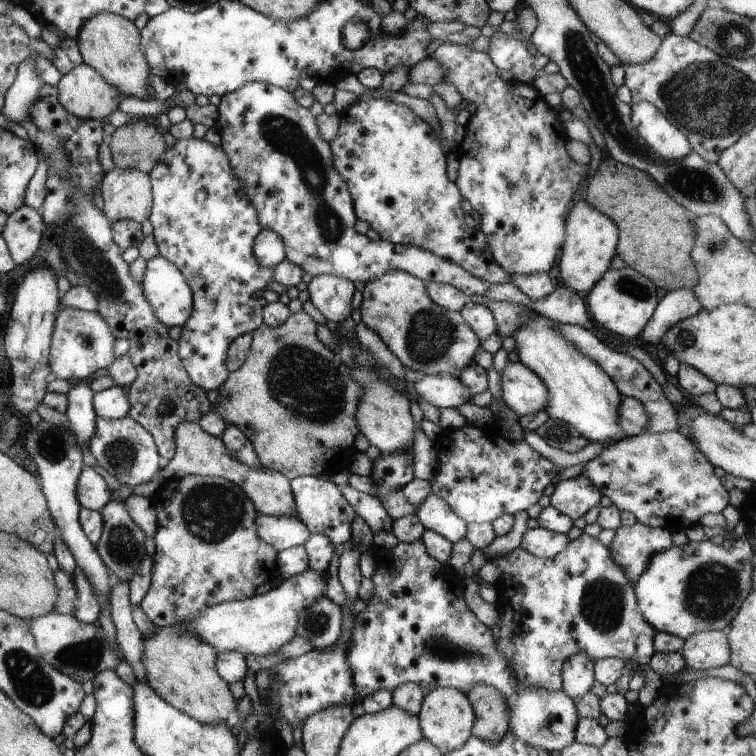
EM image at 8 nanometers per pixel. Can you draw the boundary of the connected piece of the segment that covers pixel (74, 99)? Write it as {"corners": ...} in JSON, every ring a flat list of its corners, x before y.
{"corners":[[84,62,64,74,56,86,64,108,86,120,110,116,123,98,114,84]]}

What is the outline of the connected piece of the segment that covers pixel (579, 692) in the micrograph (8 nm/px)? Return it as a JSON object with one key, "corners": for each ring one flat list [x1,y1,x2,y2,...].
{"corners":[[572,654,566,658,567,664,563,672,562,691,567,693,569,697,582,698,592,690,595,680,595,663,591,657,586,654]]}

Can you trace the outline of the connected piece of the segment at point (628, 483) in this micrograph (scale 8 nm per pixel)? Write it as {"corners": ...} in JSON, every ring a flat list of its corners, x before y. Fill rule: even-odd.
{"corners":[[680,431,665,433,642,432,638,436,627,436,624,440,611,443,602,454,586,461,582,474,600,488,606,498,621,511,636,516,639,523,654,528,669,529,671,532,684,530,685,527,698,524,700,518,708,512,722,512,729,502,728,490,722,479,716,477,714,465,696,448,696,443]]}

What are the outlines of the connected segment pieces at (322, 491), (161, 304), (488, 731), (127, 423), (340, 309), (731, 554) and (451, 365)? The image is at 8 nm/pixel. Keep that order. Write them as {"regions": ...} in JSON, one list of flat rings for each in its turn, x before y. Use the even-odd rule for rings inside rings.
{"regions":[[[308,475,291,479,291,488,294,491,296,517,307,525,311,534,324,534,334,545,344,545,351,541,352,522,356,520,357,512,336,484]],[[160,254,148,260,142,285,151,307,168,328,187,323,192,314,192,289,172,261]],[[474,684,466,690,475,710,474,735,482,740,499,743,511,728,511,710,507,697,494,684]],[[129,415,119,419,105,419,98,417,95,435,91,440,90,451,96,462,120,482,134,488,150,478,160,470,162,458,159,456,158,445,155,438]],[[320,274,307,284,310,302,320,310,326,320,340,324,350,316,354,281,347,277]],[[743,534,739,538,733,538,733,544,730,548,724,548,724,546,714,546,710,540,703,538,700,542,688,541,684,545,674,546,672,545,666,552,655,554,648,565,648,568,644,571,644,574,637,581,635,581,635,592,638,596,639,608,642,610,644,616,648,616,648,620,652,620,652,624,656,624,656,633,668,633,678,638,687,639,689,636,695,635,704,631,727,631,728,627,735,620,736,615,739,614,740,608,747,602,747,598,751,595,752,590,752,546,750,546,750,539,746,534]],[[392,270,376,280,370,280,362,291,361,321,380,336,388,350,400,360,404,367,414,372,422,372,424,375,454,374,454,376,459,376,460,371,468,368,470,364,475,364,474,358,483,351,481,341,459,312,446,310,432,302,426,292,426,283,419,277,402,270]]]}

